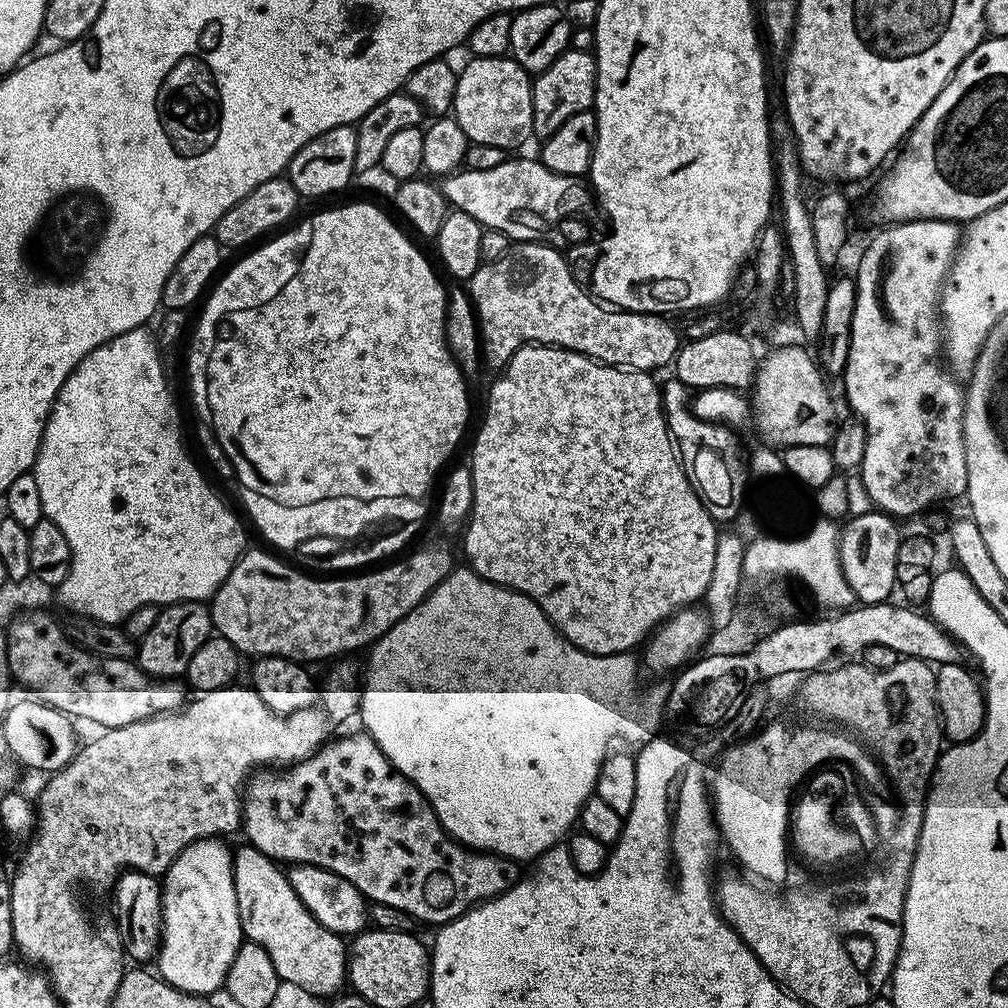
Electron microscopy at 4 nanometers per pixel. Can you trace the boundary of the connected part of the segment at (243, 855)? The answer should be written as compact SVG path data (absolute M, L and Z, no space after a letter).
M243 847L235 849L232 857L232 881L245 937L270 954L270 962L274 962L274 970L281 980L294 982L319 998L335 997L345 987L348 978L349 949L340 945L343 944L341 937L335 932L326 930L305 914L298 894L294 894L277 861L257 848Z

